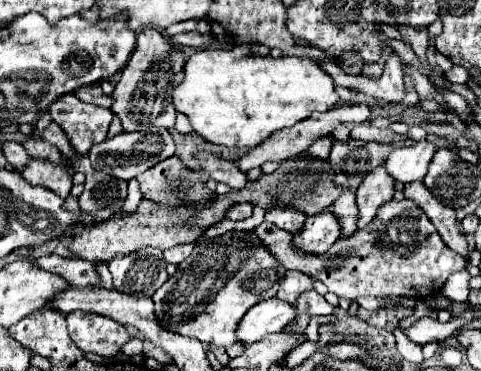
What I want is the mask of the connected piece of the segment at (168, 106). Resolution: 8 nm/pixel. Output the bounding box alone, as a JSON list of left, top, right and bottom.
[111,29,185,131]

